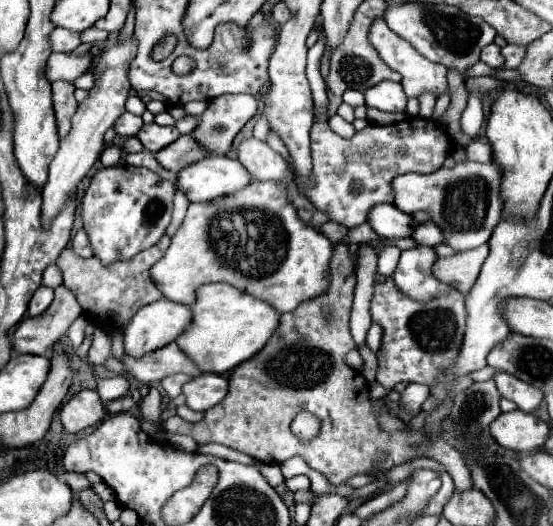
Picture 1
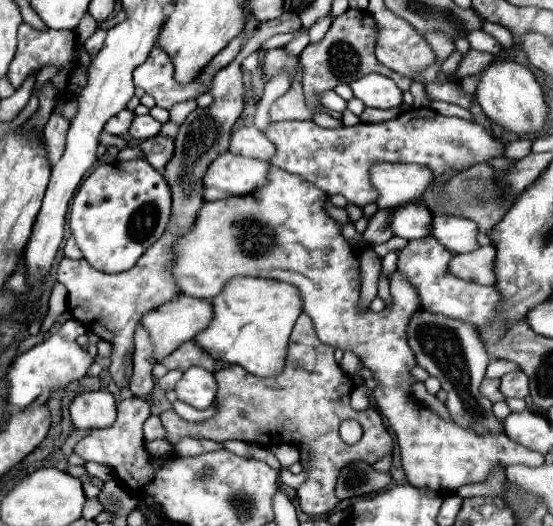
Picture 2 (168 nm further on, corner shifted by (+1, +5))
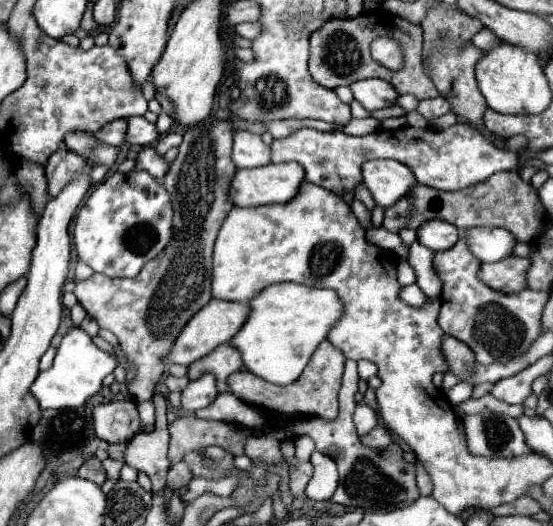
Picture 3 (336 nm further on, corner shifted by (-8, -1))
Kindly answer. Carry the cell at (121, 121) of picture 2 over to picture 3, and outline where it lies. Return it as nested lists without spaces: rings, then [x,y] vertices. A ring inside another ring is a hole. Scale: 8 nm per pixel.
[[[117,119],[117,121],[107,123],[103,129],[99,129],[93,135],[101,143],[107,143],[107,145],[113,145],[113,147],[121,147],[123,145],[123,129],[127,129],[127,123],[123,119]]]

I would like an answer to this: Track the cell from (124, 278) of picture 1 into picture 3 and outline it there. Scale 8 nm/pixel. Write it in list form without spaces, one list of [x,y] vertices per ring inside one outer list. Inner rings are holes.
[[[205,121],[183,133],[179,155],[161,185],[173,203],[173,237],[135,279],[111,279],[93,273],[75,287],[77,301],[93,315],[99,327],[109,329],[137,367],[137,377],[127,385],[129,395],[141,403],[153,397],[161,375],[167,371],[163,357],[171,351],[183,325],[211,301],[213,243],[227,213],[235,207],[229,199],[235,165],[231,161],[233,127],[227,121]]]

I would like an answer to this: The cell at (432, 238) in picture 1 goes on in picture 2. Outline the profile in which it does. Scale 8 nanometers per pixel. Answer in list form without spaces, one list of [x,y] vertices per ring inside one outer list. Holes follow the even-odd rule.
[[[434,215],[432,219],[432,237],[438,239],[452,253],[466,253],[478,247],[476,233],[478,225],[464,217]]]

